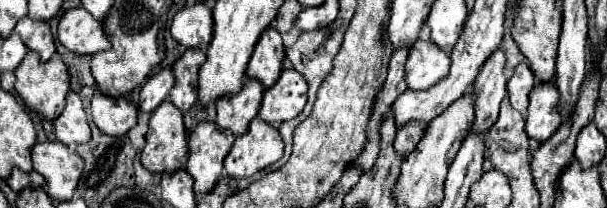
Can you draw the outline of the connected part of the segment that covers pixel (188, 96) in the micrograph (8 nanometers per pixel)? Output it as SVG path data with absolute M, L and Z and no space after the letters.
M187 49L173 65L175 87L171 89L171 101L183 113L197 103L197 79L203 61L205 53L201 49Z

